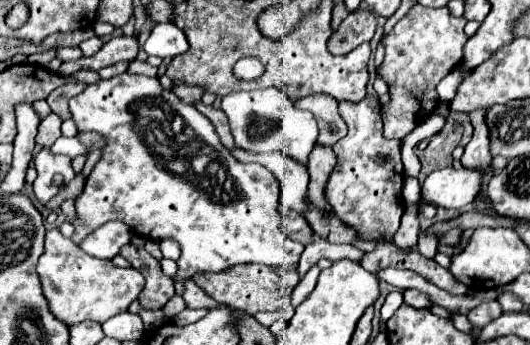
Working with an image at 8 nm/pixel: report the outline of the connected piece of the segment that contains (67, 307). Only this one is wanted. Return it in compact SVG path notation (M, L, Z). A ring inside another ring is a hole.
M59 229L47 231L45 253L39 257L37 273L41 277L43 293L53 315L67 325L81 321L105 323L113 315L125 313L145 287L145 277L133 267L115 267L111 261L87 255L71 239L63 237Z

